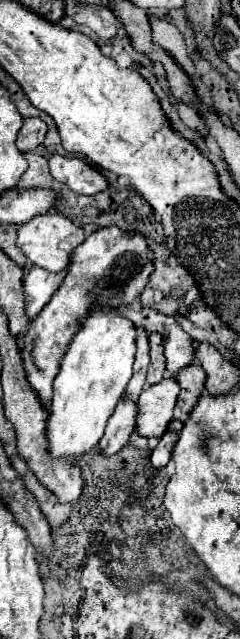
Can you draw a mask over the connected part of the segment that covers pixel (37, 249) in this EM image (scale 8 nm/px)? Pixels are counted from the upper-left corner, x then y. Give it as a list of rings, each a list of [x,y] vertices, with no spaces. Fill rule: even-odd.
[[[44,213],[44,215],[36,215],[30,221],[20,225],[18,231],[18,247],[22,249],[22,253],[36,265],[42,269],[48,269],[52,273],[56,271],[64,271],[70,263],[70,253],[74,247],[78,247],[84,241],[84,231],[80,227],[76,227],[68,217],[60,215],[60,213]]]

